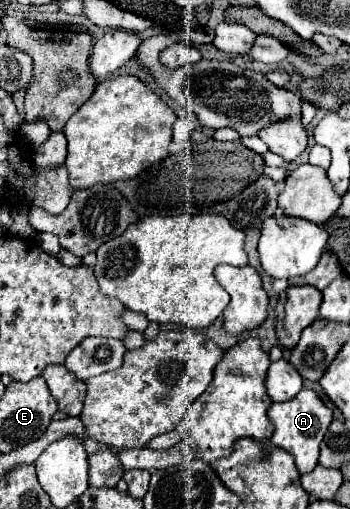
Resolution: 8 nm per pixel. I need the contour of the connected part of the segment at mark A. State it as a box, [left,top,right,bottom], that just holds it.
[267,390,333,474]

